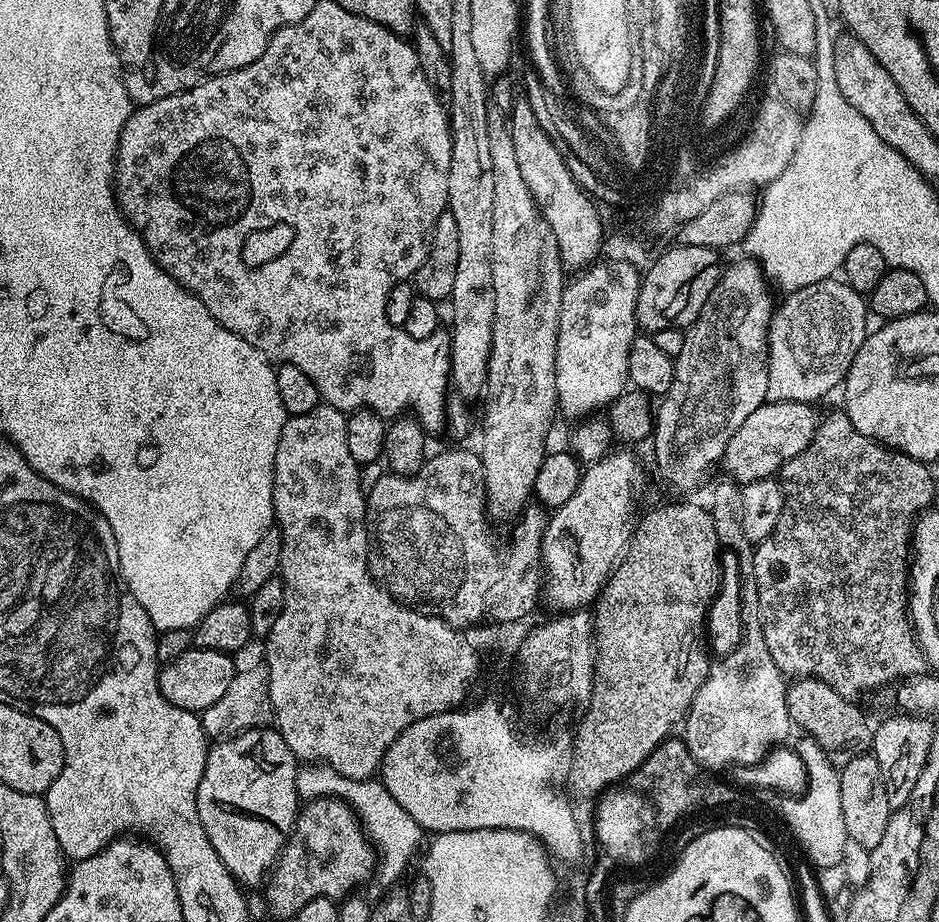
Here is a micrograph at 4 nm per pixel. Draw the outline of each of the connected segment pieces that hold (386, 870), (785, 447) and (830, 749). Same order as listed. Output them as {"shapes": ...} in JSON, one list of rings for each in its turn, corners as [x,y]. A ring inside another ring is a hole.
{"shapes":[[[[308,764],[297,771],[296,795],[304,802],[321,798],[344,801],[363,824],[376,849],[379,879],[384,879],[388,884],[394,883],[407,870],[412,855],[420,848],[420,824],[410,818],[410,813],[400,803],[394,802],[394,794],[390,794],[379,779],[355,780],[338,774],[338,770],[324,764]]],[[[766,402],[738,426],[734,438],[724,454],[722,468],[730,474],[736,484],[743,486],[755,480],[775,477],[786,462],[810,446],[816,433],[818,415],[812,404],[802,402]],[[732,472],[732,473],[730,473]]],[[[802,676],[788,684],[786,706],[793,725],[821,744],[829,754],[845,752],[843,755],[851,758],[871,749],[874,728],[871,723],[868,725],[863,710],[856,704],[859,703],[855,699],[838,694],[834,686],[826,686],[826,682],[813,676]]]]}

